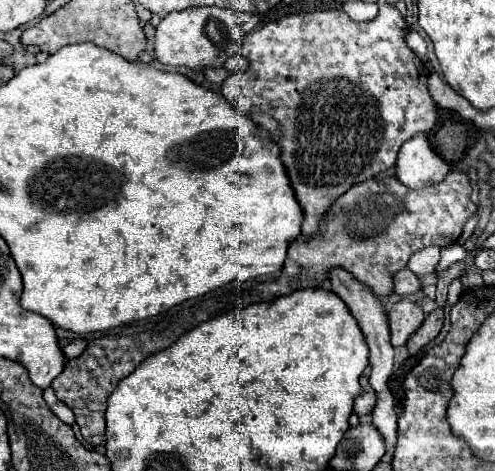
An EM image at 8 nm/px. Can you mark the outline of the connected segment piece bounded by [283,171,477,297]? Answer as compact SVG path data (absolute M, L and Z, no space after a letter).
M449 173L439 185L427 189L407 189L397 177L367 179L353 185L341 195L327 215L319 221L315 235L299 235L289 243L283 273L291 281L291 289L319 287L327 281L331 269L345 269L355 281L369 287L377 297L393 293L393 275L407 267L413 253L423 247L453 245L463 233L465 221L477 213L477 205L469 199L471 185L465 173Z

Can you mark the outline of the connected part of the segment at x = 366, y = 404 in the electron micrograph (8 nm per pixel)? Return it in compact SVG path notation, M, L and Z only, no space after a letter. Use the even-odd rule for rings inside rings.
M365 371L363 375L361 375L361 387L363 387L363 391L355 397L355 413L357 415L369 415L371 411L373 411L373 407L375 407L375 391L371 389L371 385L369 385L369 371Z

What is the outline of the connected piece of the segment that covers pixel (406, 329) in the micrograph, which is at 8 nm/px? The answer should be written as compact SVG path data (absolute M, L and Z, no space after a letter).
M397 301L387 313L391 327L391 343L393 347L405 345L407 339L421 327L425 315L423 309L413 301Z

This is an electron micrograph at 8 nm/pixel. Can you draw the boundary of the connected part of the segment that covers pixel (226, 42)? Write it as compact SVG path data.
M199 7L169 13L155 31L155 57L163 65L189 67L201 71L205 67L223 67L225 59L241 51L241 43L261 19L251 13L239 13L219 7Z

